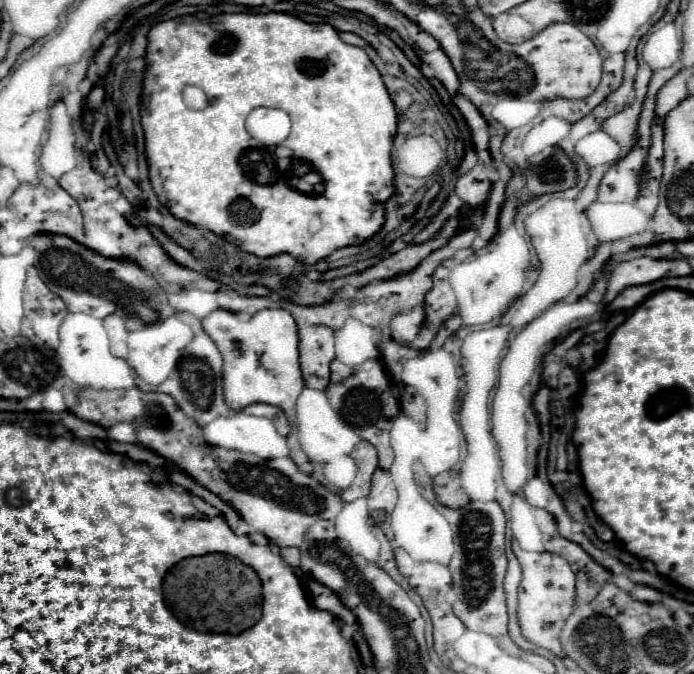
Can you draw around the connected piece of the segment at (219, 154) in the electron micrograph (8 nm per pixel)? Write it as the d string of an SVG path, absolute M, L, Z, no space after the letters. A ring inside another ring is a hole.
M198 12L198 14L192 14L192 16L180 16L180 18L174 18L174 20L166 20L166 22L156 24L156 26L148 32L146 64L148 64L148 66L146 66L146 74L144 74L144 92L142 92L142 108L140 108L140 114L142 114L144 136L146 136L146 156L148 156L148 164L150 164L150 182L152 182L152 188L156 190L160 202L162 202L162 204L164 204L164 206L166 206L176 218L180 218L180 220L184 220L184 222L188 222L188 224L194 224L194 226L200 226L200 228L212 230L214 234L226 238L228 242L236 244L236 246L242 248L244 252L250 252L250 254L256 254L256 256L262 256L262 258L264 258L264 256L276 256L276 254L286 252L286 254L294 256L296 260L300 260L300 262L304 262L304 264L316 264L316 262L324 260L328 254L332 254L332 252L338 250L338 248L364 244L368 238L372 238L372 236L384 226L384 222L386 222L386 202L396 194L396 184L394 184L394 170L392 170L390 150L392 150L392 140L394 140L394 134L396 134L398 114L396 114L394 102L390 100L390 94L388 94L388 90L386 90L386 86L384 86L384 82L382 82L382 76L380 76L380 72L376 70L376 66L372 64L372 60L368 58L368 54L366 54L362 48L358 48L358 46L344 44L344 42L340 40L338 32L336 32L330 24L310 24L292 14L284 14L284 12L266 12L266 14L218 14L218 16L208 16L208 14L200 14L200 12ZM188 84L198 86L198 88L202 88L202 90L206 92L210 104L208 104L204 110L190 110L190 108L184 104L184 100L182 100L182 90L184 90L184 86L188 86ZM258 106L280 108L280 110L284 110L284 112L290 116L290 120L292 120L292 132L290 132L290 136L288 136L288 146L286 146L288 152L290 152L290 154L288 154L288 162L286 162L286 160L278 160L278 158L276 158L276 156L278 156L276 150L252 150L252 148L250 148L250 136L248 136L248 132L246 132L246 128L244 128L244 122L246 122L248 114L250 114L254 108L258 108ZM308 172L318 174L320 180L314 180L314 184L304 186L304 188L310 188L310 190L296 190L296 188L302 188L302 176L308 174ZM246 180L250 180L252 186L254 186L254 188L252 188L252 194L250 194L250 196L240 196L240 192L238 192L238 184L242 184L242 182L246 182ZM286 180L300 180L300 186L290 186L290 184L286 184Z

